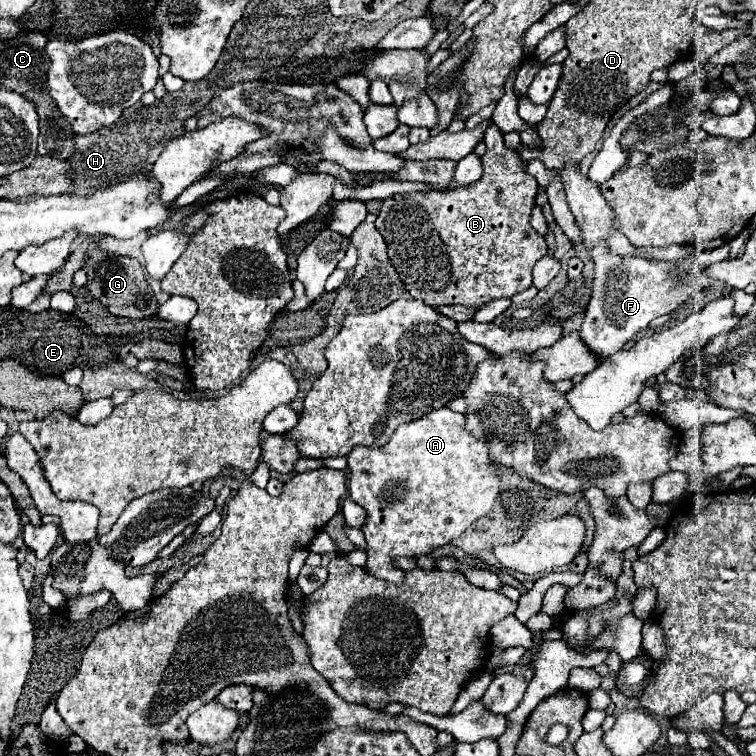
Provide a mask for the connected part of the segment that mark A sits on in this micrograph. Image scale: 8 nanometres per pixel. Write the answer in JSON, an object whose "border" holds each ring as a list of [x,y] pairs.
{"border":[[[449,407],[435,409],[417,421],[401,425],[383,447],[355,447],[355,451],[347,455],[347,463],[349,495],[367,511],[365,523],[361,527],[367,541],[367,563],[363,569],[377,579],[395,585],[403,585],[405,581],[405,571],[395,567],[399,557],[419,557],[427,555],[431,549],[449,545],[453,539],[461,537],[471,523],[491,513],[493,503],[501,491],[501,481],[497,475],[499,465],[491,461],[487,441],[471,435],[465,429],[465,415],[455,413]]]}

